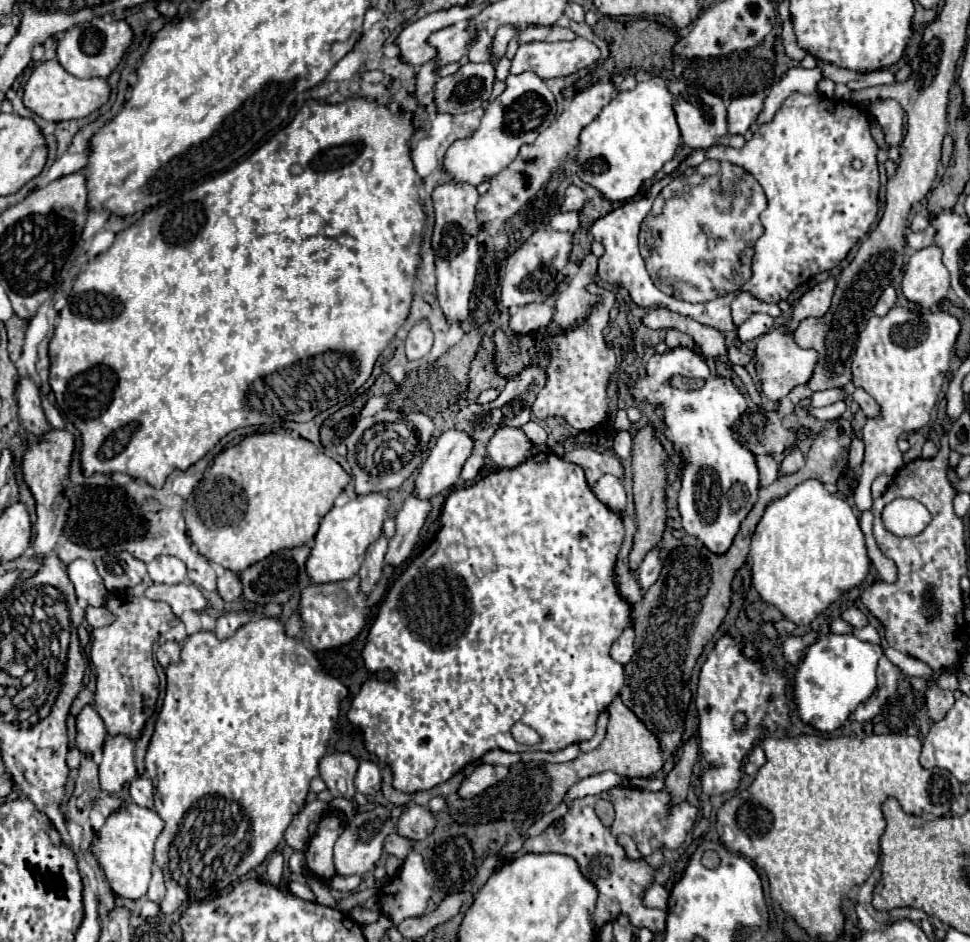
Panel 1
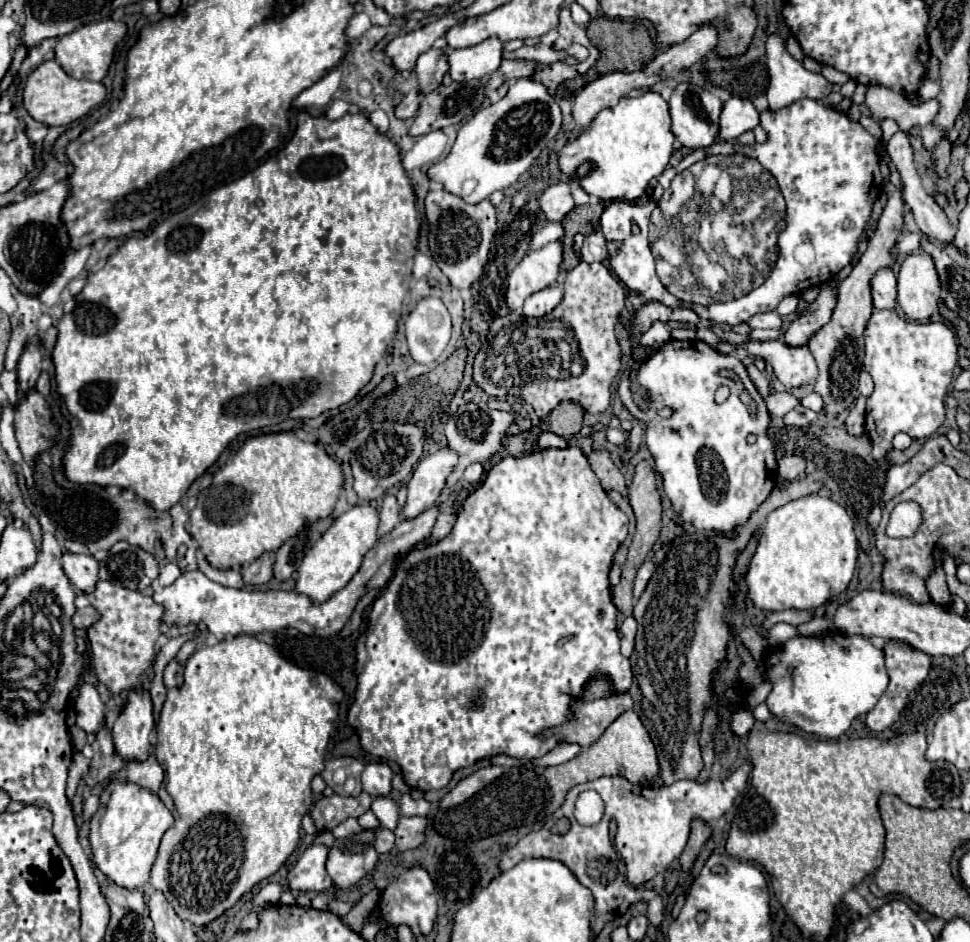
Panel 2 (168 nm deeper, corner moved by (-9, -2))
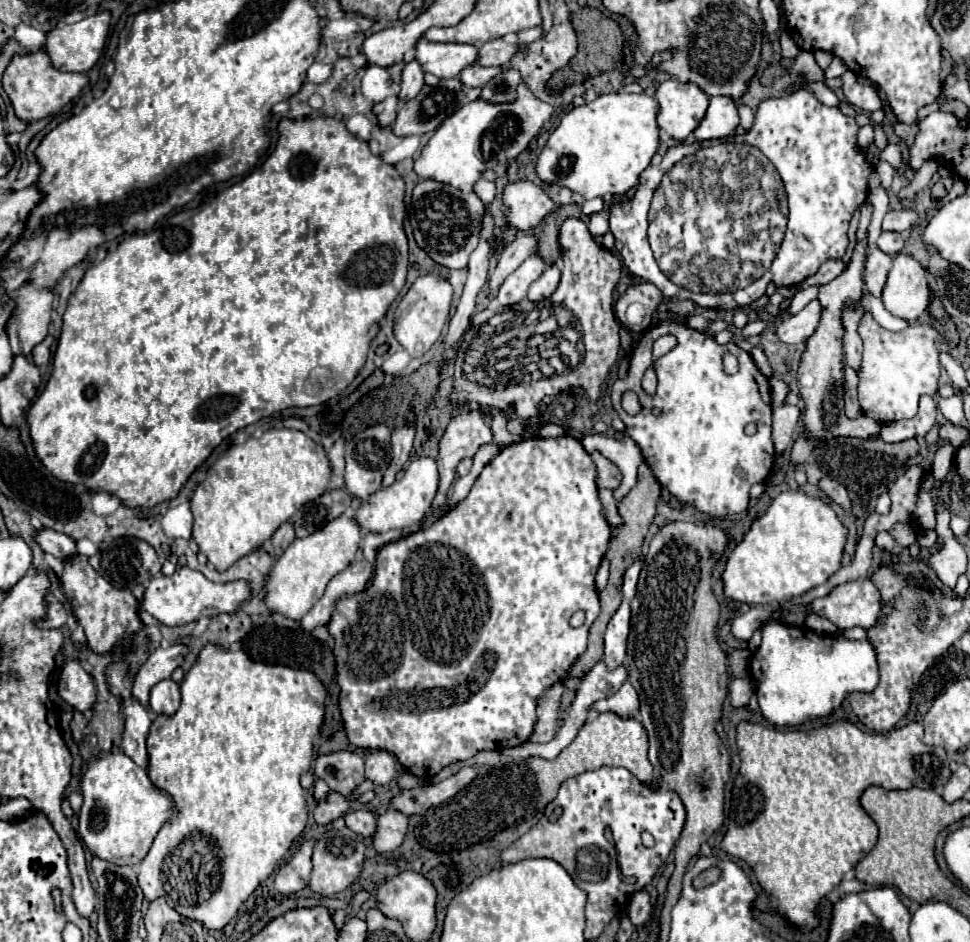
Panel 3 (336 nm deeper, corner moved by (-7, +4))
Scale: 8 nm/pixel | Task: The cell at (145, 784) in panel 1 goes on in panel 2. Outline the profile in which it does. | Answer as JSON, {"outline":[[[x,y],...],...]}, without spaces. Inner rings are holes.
{"outline":[[[149,754],[145,760],[129,760],[125,764],[125,772],[127,780],[145,786],[151,792],[157,792],[163,782],[163,768],[159,768],[155,754]]]}

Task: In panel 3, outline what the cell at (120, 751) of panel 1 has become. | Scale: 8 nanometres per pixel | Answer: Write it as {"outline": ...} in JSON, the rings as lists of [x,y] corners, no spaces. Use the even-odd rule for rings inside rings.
{"outline":[[[171,644],[167,648],[157,648],[147,662],[139,668],[135,680],[133,680],[133,688],[131,694],[135,700],[141,702],[141,706],[145,710],[149,710],[149,692],[151,688],[165,678],[171,678],[173,670],[183,662],[183,656],[187,654],[187,646],[185,644]]]}

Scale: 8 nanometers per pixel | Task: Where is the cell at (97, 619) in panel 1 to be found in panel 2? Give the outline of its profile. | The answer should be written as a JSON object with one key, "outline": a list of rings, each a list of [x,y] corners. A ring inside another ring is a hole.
{"outline":[[[87,606],[87,608],[75,612],[71,624],[73,624],[75,628],[89,628],[89,626],[95,624],[97,620],[99,620],[99,612],[97,612],[93,606]]]}

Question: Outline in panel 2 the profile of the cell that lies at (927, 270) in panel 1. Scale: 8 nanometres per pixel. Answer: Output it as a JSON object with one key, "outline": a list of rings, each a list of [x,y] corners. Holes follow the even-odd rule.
{"outline":[[[919,252],[903,260],[897,274],[897,304],[907,318],[925,322],[937,312],[939,276],[929,254]]]}

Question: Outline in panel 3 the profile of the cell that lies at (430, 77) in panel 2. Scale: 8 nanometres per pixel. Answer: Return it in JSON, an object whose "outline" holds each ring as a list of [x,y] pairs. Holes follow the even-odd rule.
{"outline":[[[411,60],[409,64],[405,64],[403,76],[401,76],[401,92],[399,92],[401,102],[407,102],[421,92],[421,88],[425,86],[423,76],[425,76],[425,72],[417,60]]]}

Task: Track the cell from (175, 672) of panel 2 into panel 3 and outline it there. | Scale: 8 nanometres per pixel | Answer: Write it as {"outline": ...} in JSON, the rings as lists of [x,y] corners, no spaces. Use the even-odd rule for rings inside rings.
{"outline":[[[171,678],[169,680],[161,680],[159,684],[155,684],[151,688],[149,704],[151,704],[151,710],[155,714],[169,714],[171,716],[171,714],[177,712],[179,702],[181,702],[179,684],[173,682]]]}

